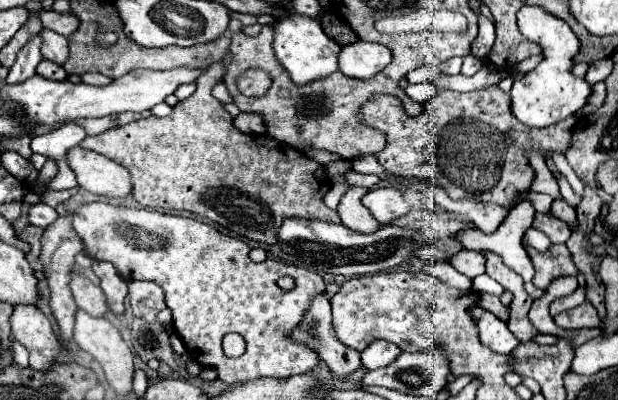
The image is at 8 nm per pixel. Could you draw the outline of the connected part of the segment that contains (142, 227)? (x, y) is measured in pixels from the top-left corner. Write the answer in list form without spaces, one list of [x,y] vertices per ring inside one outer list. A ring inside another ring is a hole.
[[[88,203],[76,209],[74,227],[84,241],[86,255],[90,255],[96,261],[112,263],[118,275],[126,281],[146,279],[158,283],[164,289],[166,307],[172,311],[174,327],[178,335],[184,339],[190,357],[202,367],[214,367],[218,371],[220,381],[236,383],[264,375],[290,377],[296,373],[308,373],[320,363],[320,357],[314,351],[308,351],[306,347],[300,347],[290,339],[286,339],[286,333],[300,321],[300,315],[310,303],[310,297],[326,289],[318,273],[298,265],[286,265],[274,259],[254,263],[248,257],[250,247],[244,241],[224,235],[202,221],[178,215],[166,215],[160,211],[128,209],[110,203]],[[280,277],[292,277],[294,289],[290,291],[280,289],[278,287]],[[228,333],[240,333],[246,341],[246,351],[236,359],[228,359],[222,351],[222,339]]]

